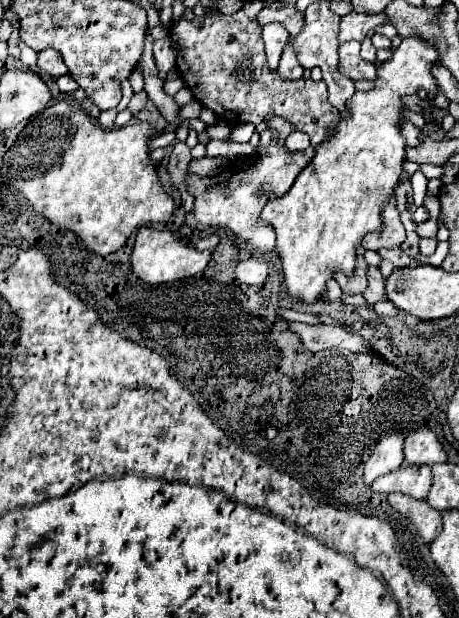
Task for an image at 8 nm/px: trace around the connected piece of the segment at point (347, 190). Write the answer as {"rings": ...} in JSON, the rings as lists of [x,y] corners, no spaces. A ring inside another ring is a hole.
{"rings":[[[415,37],[403,39],[399,49],[393,49],[393,57],[377,69],[375,87],[369,93],[357,91],[351,103],[347,103],[347,107],[351,107],[351,119],[341,119],[331,139],[317,147],[315,159],[299,173],[293,187],[285,195],[269,201],[263,207],[261,219],[271,221],[275,227],[277,253],[283,265],[283,279],[287,283],[291,297],[295,297],[297,301],[317,301],[325,291],[325,281],[331,279],[331,273],[335,271],[351,275],[355,271],[355,247],[369,231],[381,229],[381,207],[389,199],[389,193],[395,191],[405,159],[405,139],[397,125],[403,119],[401,97],[417,93],[419,87],[435,97],[437,83],[431,75],[431,67],[435,63],[439,63],[435,47]]]}

